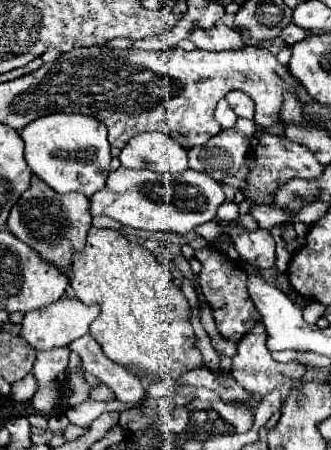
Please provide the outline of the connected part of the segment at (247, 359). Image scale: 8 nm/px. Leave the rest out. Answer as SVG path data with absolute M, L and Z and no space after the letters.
M258 324L254 326L240 342L238 342L238 354L232 358L232 376L234 380L248 392L252 392L254 396L266 396L268 392L280 388L284 382L298 382L304 378L306 368L302 364L296 362L288 362L288 364L280 364L276 362L268 348L266 348L266 334L264 334L264 326Z

